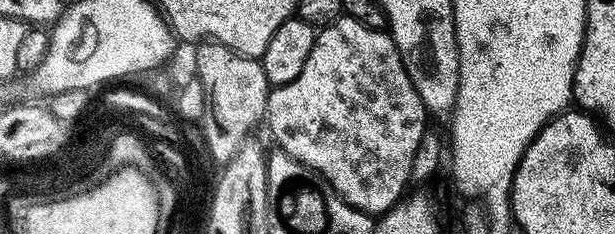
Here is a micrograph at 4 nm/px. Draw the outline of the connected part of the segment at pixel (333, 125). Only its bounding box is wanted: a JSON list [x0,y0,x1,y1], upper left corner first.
[264,17,428,217]

